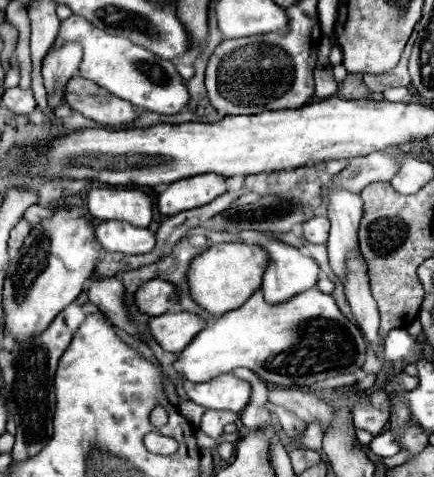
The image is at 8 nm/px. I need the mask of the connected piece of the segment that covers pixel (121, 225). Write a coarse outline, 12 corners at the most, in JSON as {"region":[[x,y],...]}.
{"region":[[107,220],[95,228],[103,250],[147,254],[155,232]]}

